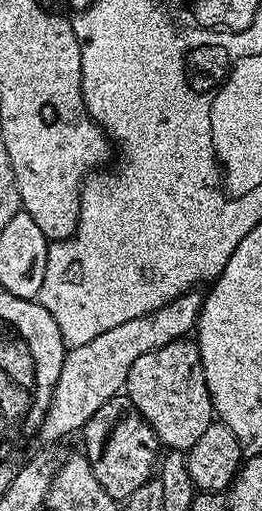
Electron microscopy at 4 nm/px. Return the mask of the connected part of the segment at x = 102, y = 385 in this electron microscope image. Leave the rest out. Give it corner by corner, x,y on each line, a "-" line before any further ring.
187,291
143,318
131,318
131,322
123,322
123,326
115,326
99,334
99,338
91,338
91,342
72,345
65,353
63,370
59,370
59,382
55,382
51,406
39,426
37,436
45,440
61,440
72,432
80,433
91,414
95,414
103,402
122,395
135,358
151,350
159,350
159,346
167,346
167,342
188,337
196,329
202,299
200,291

